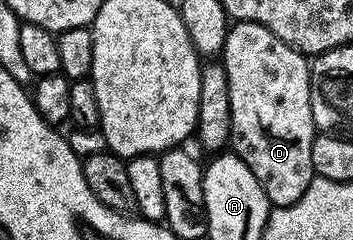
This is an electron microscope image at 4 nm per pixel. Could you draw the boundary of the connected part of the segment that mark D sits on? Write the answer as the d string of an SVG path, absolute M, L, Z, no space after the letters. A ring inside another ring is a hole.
M235 22L229 28L226 35L226 43L220 52L220 61L226 67L228 73L228 105L230 106L230 142L233 154L240 157L240 161L244 161L244 165L248 165L248 169L252 169L252 173L256 173L256 177L260 181L260 185L264 189L264 193L270 198L274 207L287 207L296 201L300 201L300 197L304 197L304 193L308 189L308 185L314 180L314 166L312 165L312 141L316 134L316 128L312 121L312 105L310 104L310 63L307 56L301 51L296 50L292 45L288 45L284 41L280 41L280 37L276 37L276 33L272 33L264 25L259 23L239 23Z

